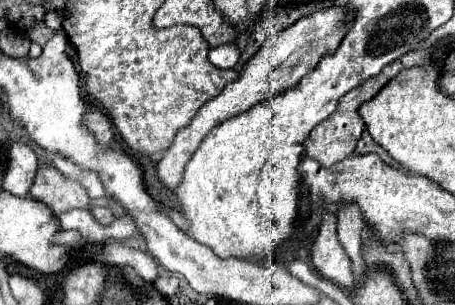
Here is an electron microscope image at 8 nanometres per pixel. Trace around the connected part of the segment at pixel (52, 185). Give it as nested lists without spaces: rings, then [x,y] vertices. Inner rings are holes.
[[[40,164],[30,196],[48,204],[54,212],[66,212],[76,206],[88,208],[90,202],[86,190],[78,182],[62,176],[46,164]]]

